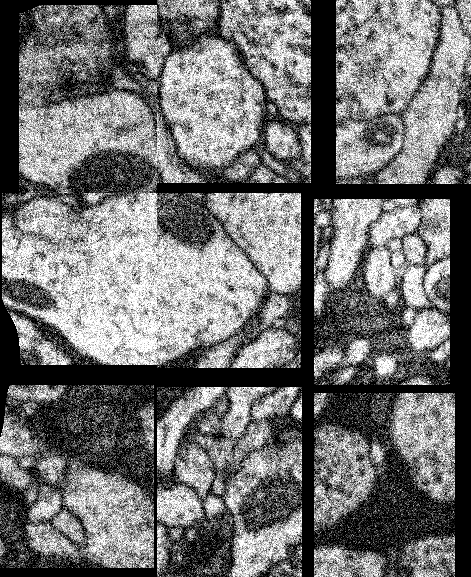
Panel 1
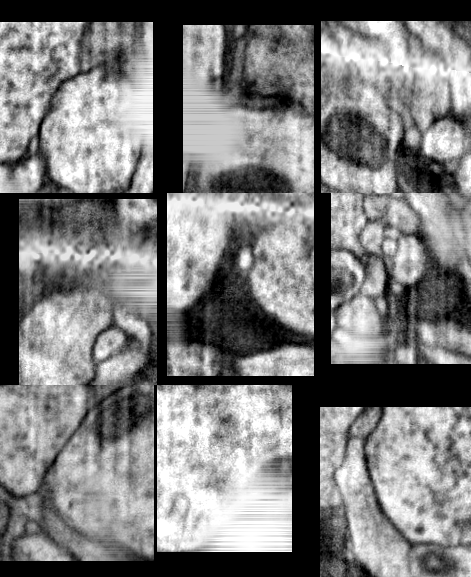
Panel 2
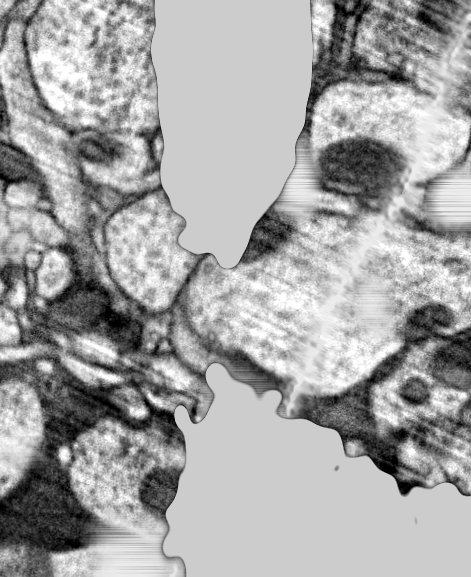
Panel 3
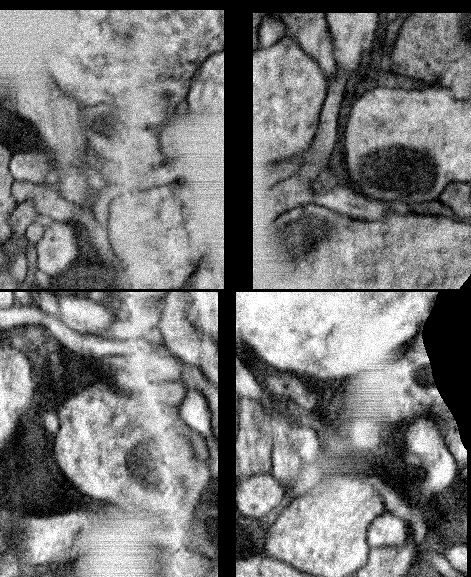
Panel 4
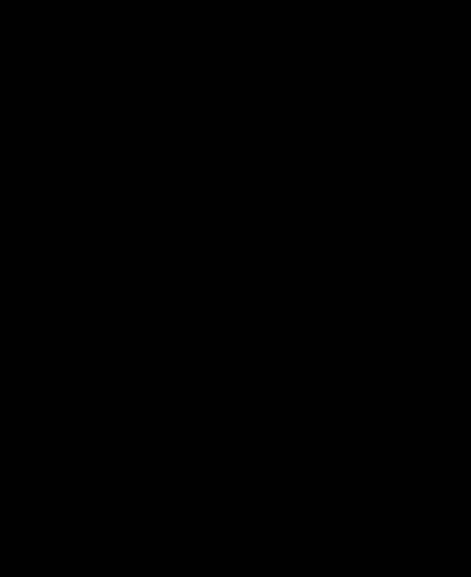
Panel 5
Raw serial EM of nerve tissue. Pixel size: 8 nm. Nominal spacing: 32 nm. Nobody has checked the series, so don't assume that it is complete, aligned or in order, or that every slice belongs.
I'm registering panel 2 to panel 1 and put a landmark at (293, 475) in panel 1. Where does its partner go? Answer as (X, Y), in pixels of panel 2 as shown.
(331, 116)

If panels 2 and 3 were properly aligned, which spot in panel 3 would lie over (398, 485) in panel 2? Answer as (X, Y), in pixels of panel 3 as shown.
(56, 70)

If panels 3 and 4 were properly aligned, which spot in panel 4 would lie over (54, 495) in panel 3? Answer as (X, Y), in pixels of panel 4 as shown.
(38, 461)

